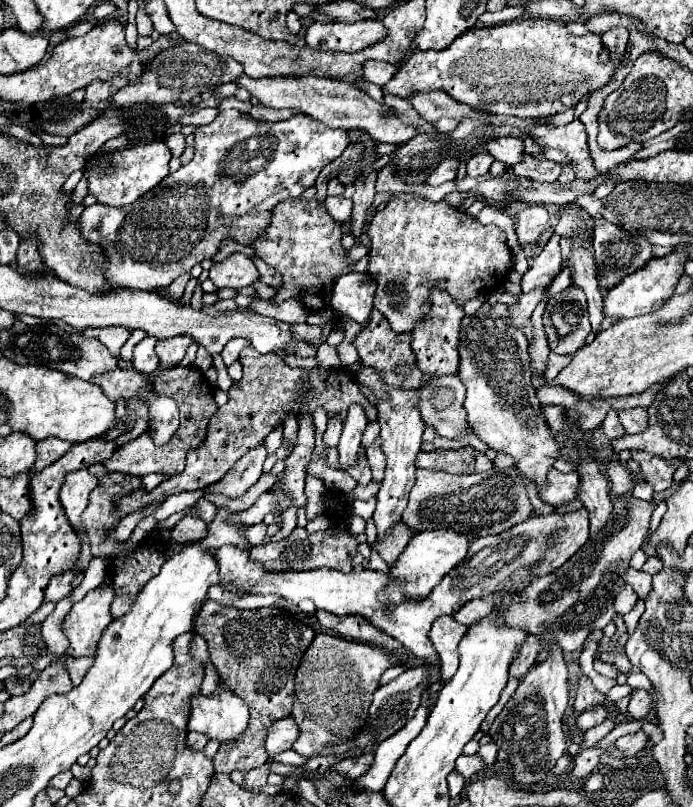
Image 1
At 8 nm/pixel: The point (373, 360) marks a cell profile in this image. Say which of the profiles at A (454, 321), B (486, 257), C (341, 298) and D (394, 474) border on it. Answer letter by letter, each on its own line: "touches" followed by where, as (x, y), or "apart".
A: touches (415, 361)
B: touches (390, 323)
C: touches (368, 317)
D: touches (385, 380)

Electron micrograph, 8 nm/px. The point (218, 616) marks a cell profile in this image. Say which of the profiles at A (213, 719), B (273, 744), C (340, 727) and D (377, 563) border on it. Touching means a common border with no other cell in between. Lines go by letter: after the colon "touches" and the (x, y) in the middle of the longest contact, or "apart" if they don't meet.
A: touches (248, 710)
B: touches (266, 733)
C: touches (296, 673)
D: apart

